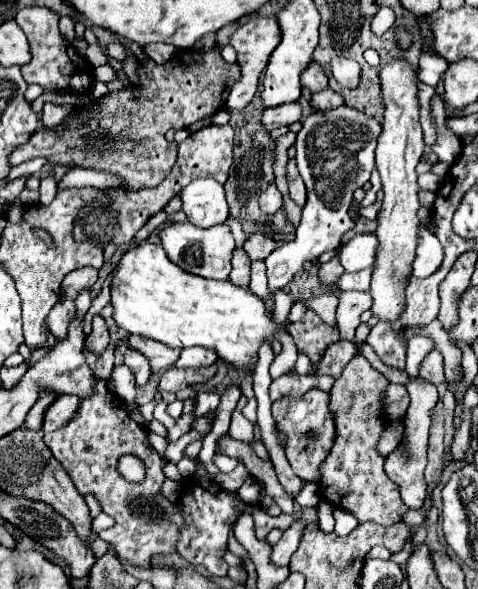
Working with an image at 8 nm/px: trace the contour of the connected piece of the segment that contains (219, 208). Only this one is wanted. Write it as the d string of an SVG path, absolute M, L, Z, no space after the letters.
M200 178L188 184L182 194L182 210L188 220L200 228L224 224L228 218L228 204L224 198L224 186L212 178Z

